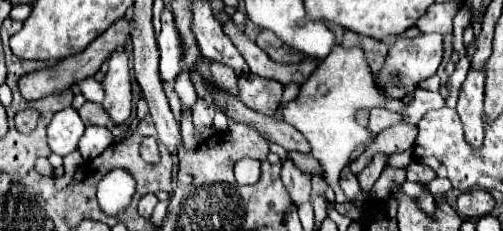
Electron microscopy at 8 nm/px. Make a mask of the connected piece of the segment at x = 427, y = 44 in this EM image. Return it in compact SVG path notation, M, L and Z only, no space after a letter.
M422 33L414 39L396 39L388 51L384 69L376 75L378 87L382 87L382 91L392 97L402 99L404 95L412 93L420 81L432 77L438 71L442 55L444 55L444 37L438 33Z

